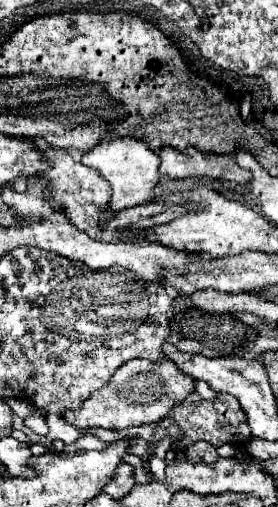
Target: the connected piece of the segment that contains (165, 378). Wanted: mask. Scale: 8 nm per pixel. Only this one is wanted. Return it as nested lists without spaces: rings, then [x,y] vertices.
[[[132,359],[124,363],[110,383],[96,391],[82,403],[78,411],[66,411],[62,417],[76,427],[104,427],[104,429],[126,429],[144,423],[158,423],[176,401],[184,401],[194,391],[194,379],[184,375],[170,359],[146,361]]]

